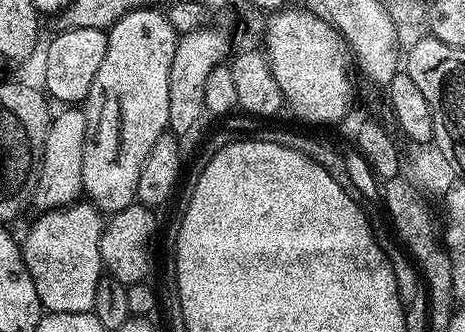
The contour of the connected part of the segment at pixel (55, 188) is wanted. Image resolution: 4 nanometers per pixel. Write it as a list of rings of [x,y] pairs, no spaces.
[[[61,108],[61,111],[52,115],[47,132],[47,140],[43,144],[43,156],[39,173],[36,175],[37,190],[33,193],[32,205],[47,211],[59,206],[67,206],[80,199],[83,194],[83,148],[87,136],[87,120],[85,111],[81,108]]]

